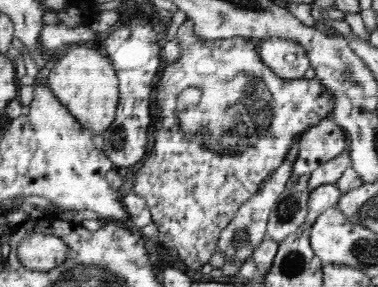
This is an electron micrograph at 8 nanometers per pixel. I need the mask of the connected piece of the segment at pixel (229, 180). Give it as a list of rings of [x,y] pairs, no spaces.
[[[189,18],[178,28],[176,38],[178,38],[179,46],[181,47],[181,56],[172,63],[165,61],[162,63],[162,66],[159,66],[159,69],[163,69],[162,79],[159,81],[157,88],[154,89],[155,106],[158,106],[154,116],[155,146],[151,146],[151,152],[139,162],[139,166],[135,166],[135,180],[133,180],[131,192],[143,197],[149,205],[152,222],[155,223],[159,230],[159,234],[155,239],[158,246],[170,252],[177,250],[179,256],[177,262],[181,260],[181,269],[199,270],[204,264],[209,262],[211,255],[215,254],[216,242],[221,231],[226,228],[229,221],[237,214],[239,207],[257,193],[263,182],[281,166],[296,140],[295,136],[304,133],[315,126],[315,124],[319,124],[323,118],[332,118],[335,101],[333,101],[333,95],[323,87],[323,83],[319,81],[317,76],[312,79],[303,77],[285,80],[279,78],[279,75],[275,74],[271,67],[267,67],[263,63],[263,59],[259,56],[258,43],[253,40],[245,40],[243,37],[203,40],[195,35],[193,24]]]

